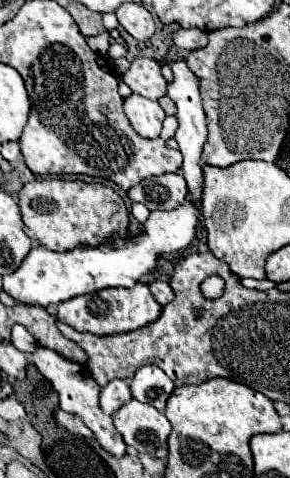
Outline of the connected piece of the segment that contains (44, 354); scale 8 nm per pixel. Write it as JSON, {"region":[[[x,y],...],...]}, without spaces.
{"region":[[[37,347],[33,357],[31,357],[33,365],[39,369],[39,373],[53,385],[53,389],[59,393],[59,405],[63,411],[69,411],[73,415],[79,415],[83,419],[83,423],[95,433],[95,439],[99,441],[99,445],[115,455],[115,457],[123,457],[125,455],[125,441],[121,437],[121,433],[115,429],[113,425],[113,419],[111,415],[103,413],[101,407],[99,407],[99,391],[101,387],[95,383],[95,379],[89,375],[89,369],[85,365],[79,365],[79,363],[73,363],[73,361],[67,361],[63,359],[61,355],[57,355],[55,351],[51,349],[45,349],[45,347]]]}

